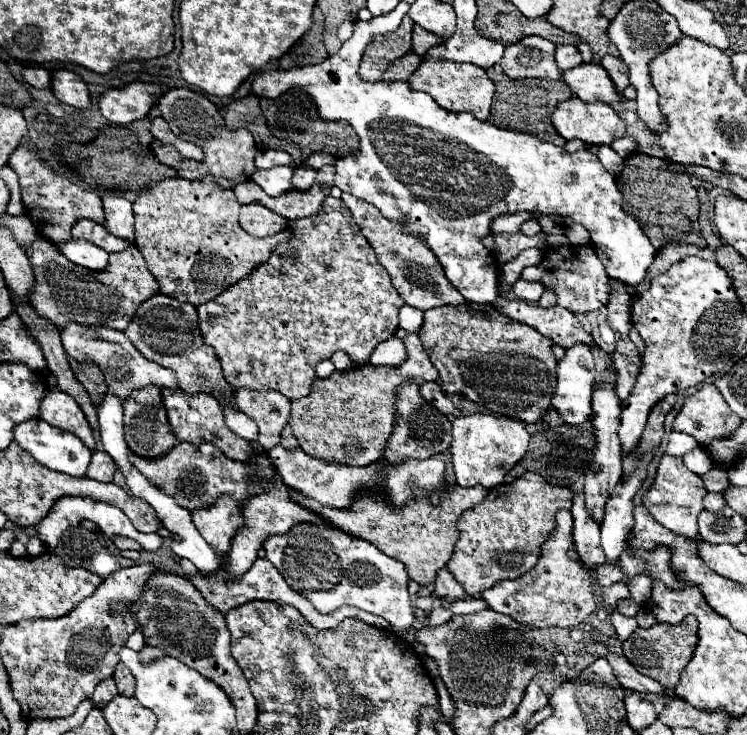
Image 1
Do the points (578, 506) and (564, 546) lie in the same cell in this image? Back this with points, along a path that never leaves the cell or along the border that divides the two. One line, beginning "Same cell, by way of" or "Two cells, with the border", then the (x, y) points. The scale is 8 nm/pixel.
Two cells, with the border (570, 510), (572, 512), (574, 522), (573, 540), (579, 558), (582, 562)

